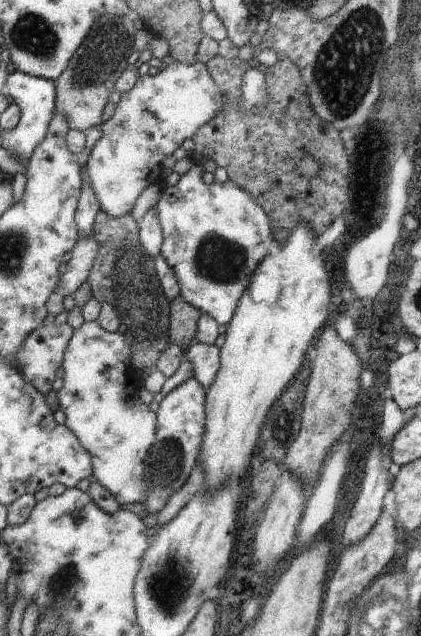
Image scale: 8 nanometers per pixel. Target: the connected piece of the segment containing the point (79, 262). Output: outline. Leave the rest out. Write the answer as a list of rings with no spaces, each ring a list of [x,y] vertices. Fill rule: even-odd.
[[[78,236],[72,248],[72,257],[62,268],[59,288],[46,302],[47,312],[57,316],[62,313],[62,300],[72,295],[89,276],[92,264],[98,255],[99,245],[92,236]]]

